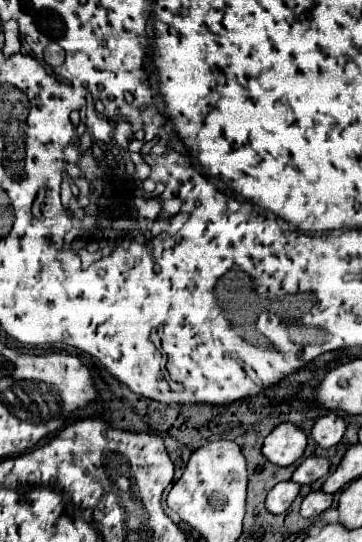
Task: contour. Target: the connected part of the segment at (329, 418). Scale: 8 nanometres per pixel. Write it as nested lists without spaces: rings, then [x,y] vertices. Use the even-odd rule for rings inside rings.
[[[335,413],[319,417],[315,421],[313,429],[311,429],[311,437],[323,449],[329,449],[329,447],[337,445],[341,441],[343,433],[345,433],[345,421],[339,415],[335,415]]]

